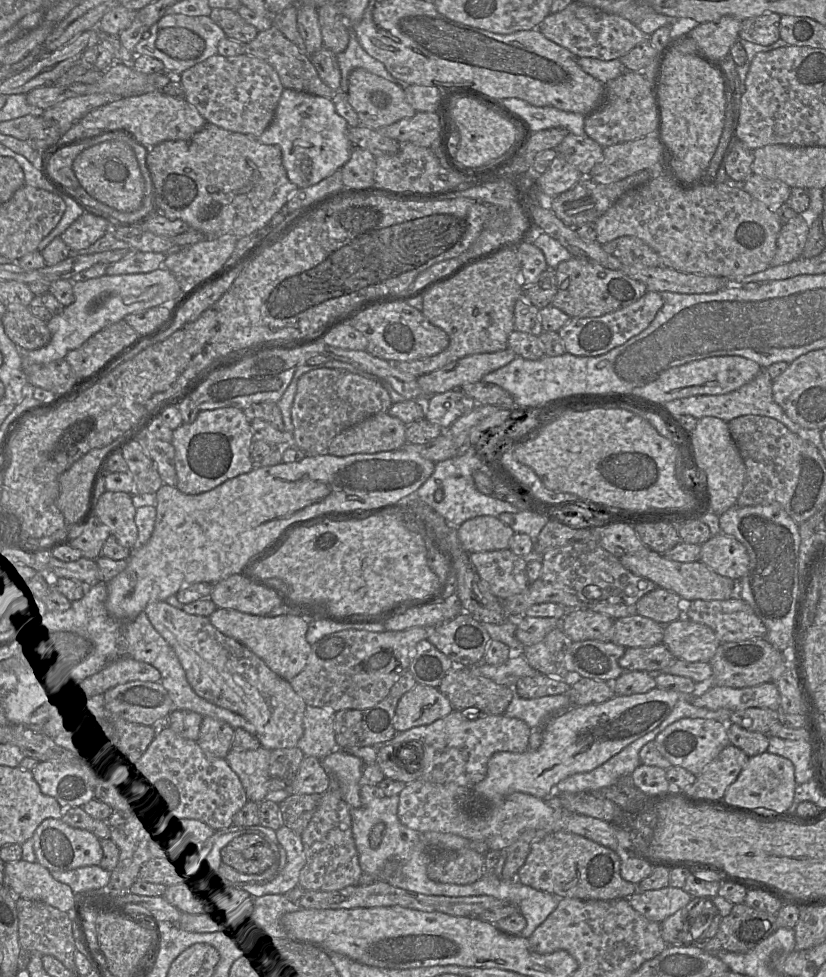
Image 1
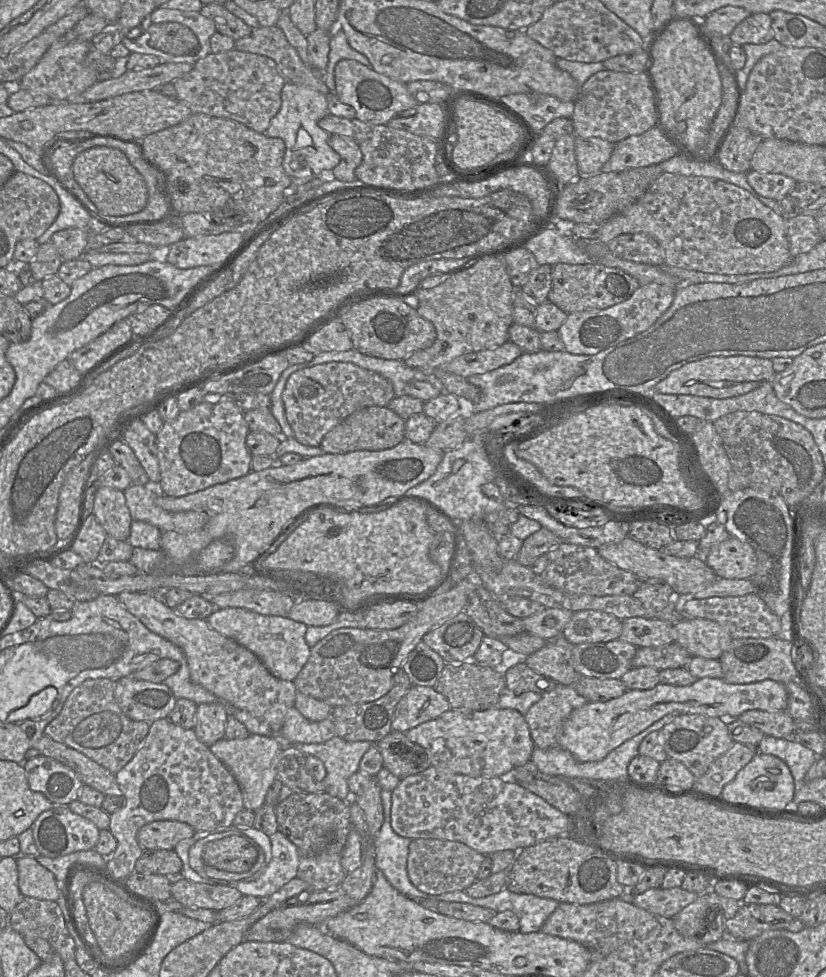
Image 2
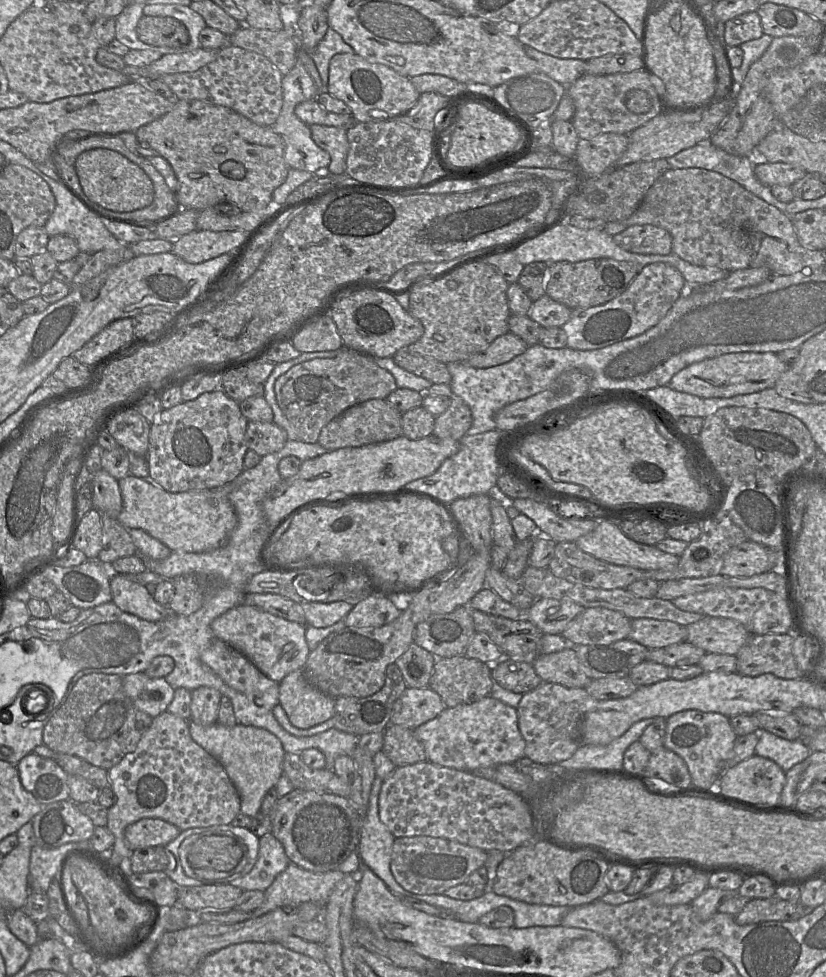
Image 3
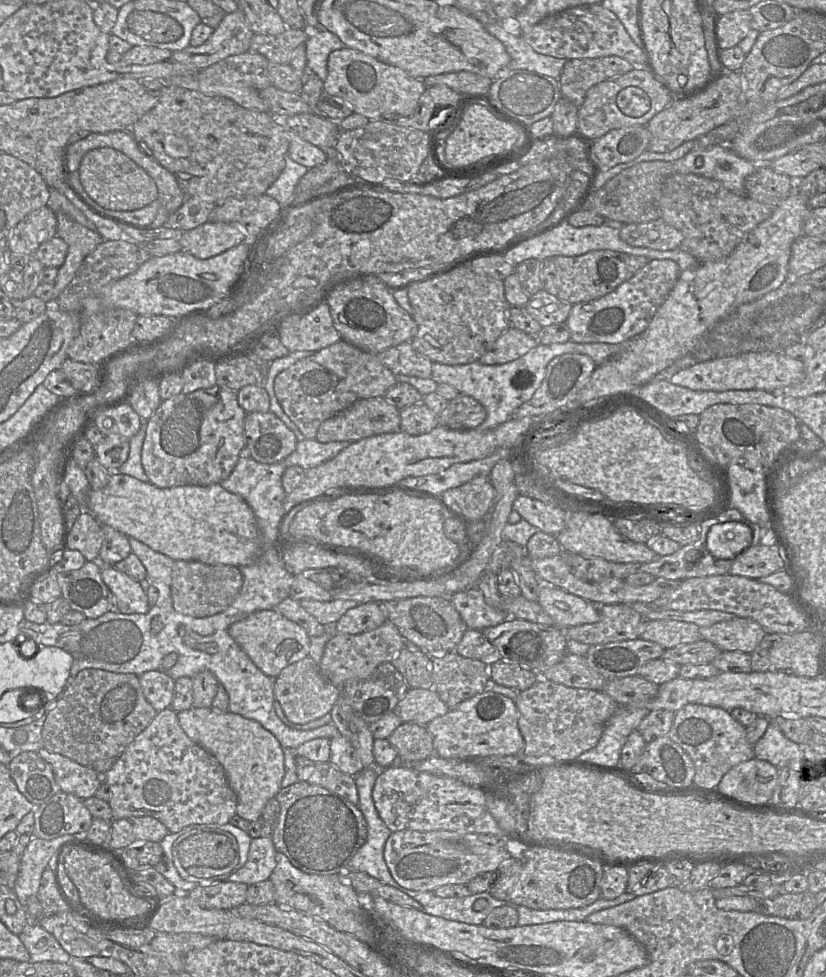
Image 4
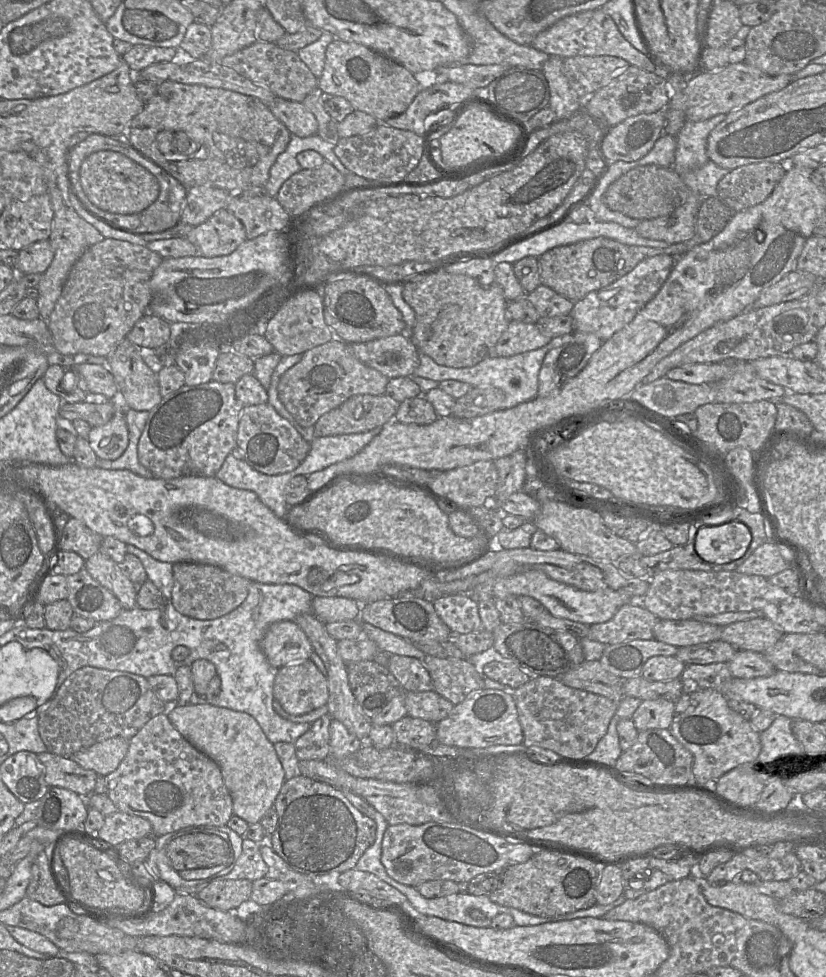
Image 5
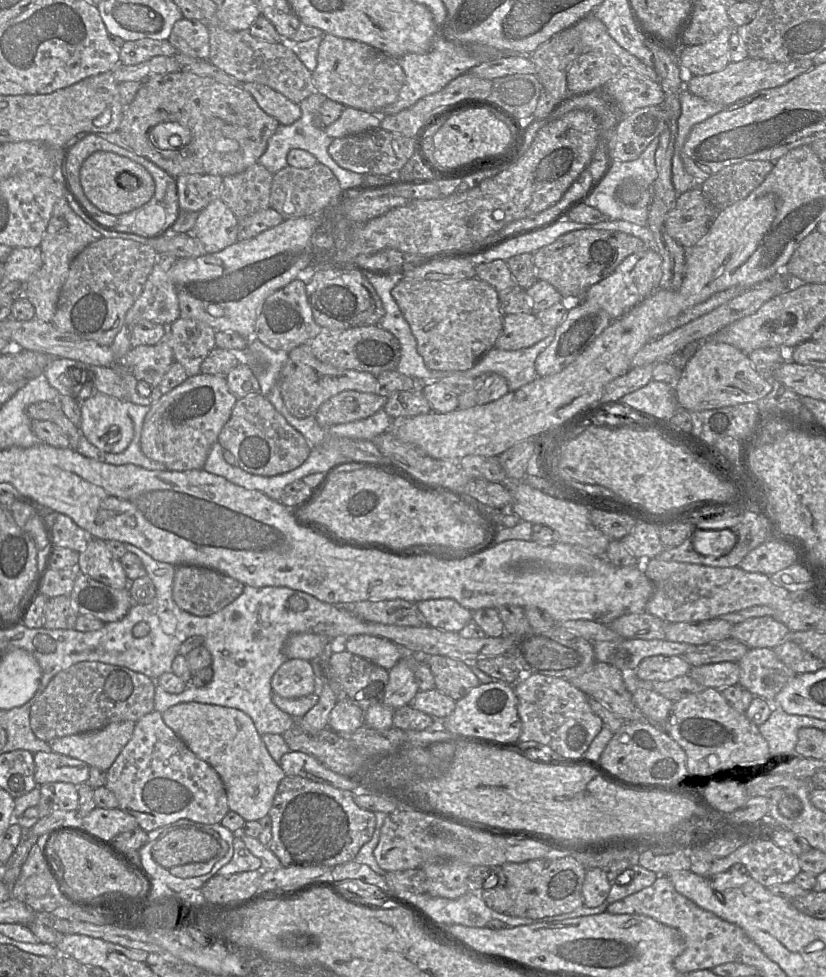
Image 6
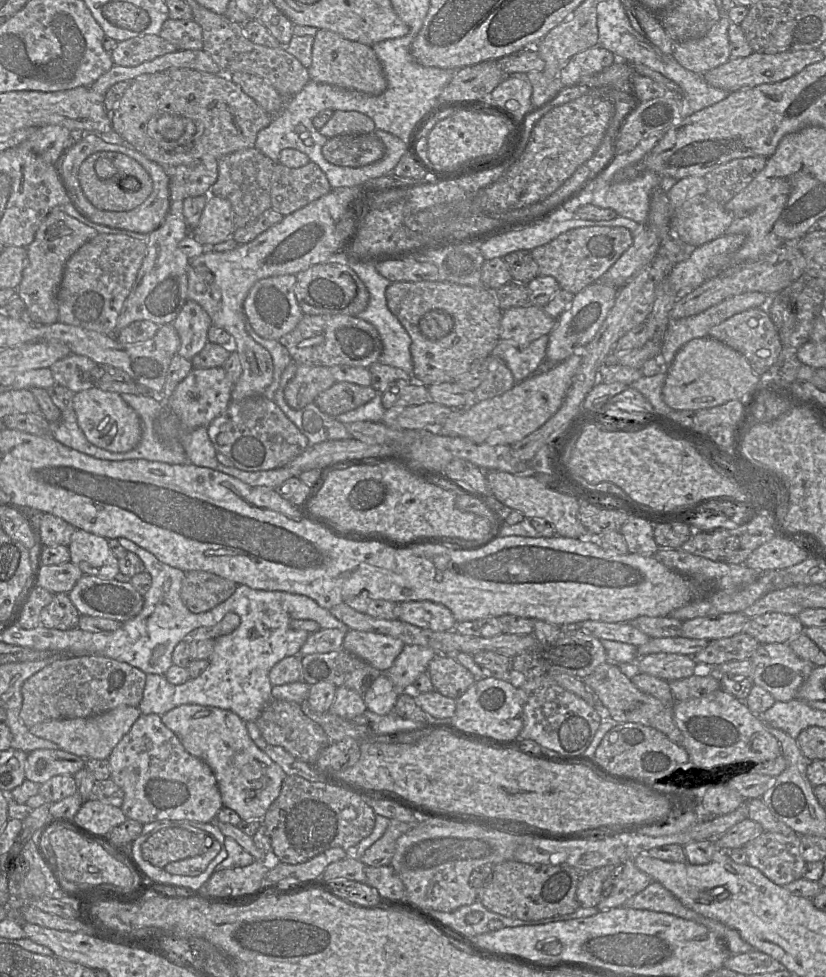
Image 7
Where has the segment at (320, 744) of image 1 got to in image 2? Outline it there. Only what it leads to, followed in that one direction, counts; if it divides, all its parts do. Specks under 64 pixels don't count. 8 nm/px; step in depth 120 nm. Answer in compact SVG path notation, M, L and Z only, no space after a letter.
M295 707L288 710L280 733L283 745L324 743L335 736L336 727L332 713L323 721L312 722Z

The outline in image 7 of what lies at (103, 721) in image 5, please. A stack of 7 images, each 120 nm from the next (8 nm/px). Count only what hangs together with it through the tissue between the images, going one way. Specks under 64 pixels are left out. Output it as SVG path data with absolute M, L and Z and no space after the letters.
M61 656L24 681L20 718L27 727L57 719L84 718L120 706L138 707L146 682L140 669L104 656Z

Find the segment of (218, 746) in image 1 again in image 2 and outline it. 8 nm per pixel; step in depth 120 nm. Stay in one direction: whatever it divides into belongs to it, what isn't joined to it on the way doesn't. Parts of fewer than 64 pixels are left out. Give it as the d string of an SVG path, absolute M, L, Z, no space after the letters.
M219 702L197 705L194 731L197 738L207 747L225 738L228 718L226 704Z

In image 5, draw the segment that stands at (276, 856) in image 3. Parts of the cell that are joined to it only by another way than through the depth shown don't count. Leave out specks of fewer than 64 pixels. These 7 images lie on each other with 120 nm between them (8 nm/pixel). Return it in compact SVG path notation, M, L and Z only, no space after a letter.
M243 838L242 853L236 860L233 869L217 879L247 879L255 881L266 877L268 866L260 852L261 844Z

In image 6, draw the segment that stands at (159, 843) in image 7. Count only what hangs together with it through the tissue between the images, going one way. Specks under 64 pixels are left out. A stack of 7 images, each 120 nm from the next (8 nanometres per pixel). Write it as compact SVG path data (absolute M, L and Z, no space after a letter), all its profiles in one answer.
M180 828L162 836L152 847L153 859L162 867L207 862L222 850L222 858L228 851L228 843L220 838L196 830Z

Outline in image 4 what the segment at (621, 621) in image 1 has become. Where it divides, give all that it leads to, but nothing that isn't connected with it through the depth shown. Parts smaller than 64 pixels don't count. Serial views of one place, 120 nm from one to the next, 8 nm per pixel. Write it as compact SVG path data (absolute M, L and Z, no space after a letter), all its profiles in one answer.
M677 620L646 621L639 638L661 645L665 650L696 642L701 639L700 627L694 623Z

